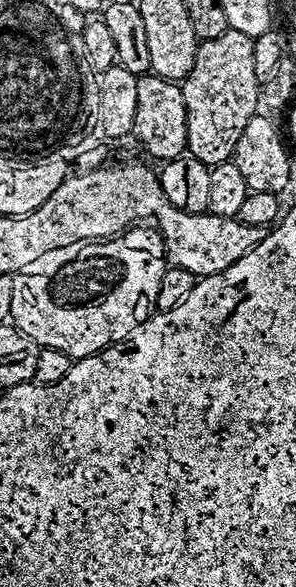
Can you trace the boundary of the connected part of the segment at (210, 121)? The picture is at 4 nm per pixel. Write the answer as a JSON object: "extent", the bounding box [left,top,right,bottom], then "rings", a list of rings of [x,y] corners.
{"extent":[183,29,261,168],"rings":[[[229,29],[222,36],[197,45],[194,68],[183,79],[188,117],[187,153],[210,168],[235,155],[238,136],[242,136],[246,124],[258,113],[261,85],[255,75],[254,56],[254,39]]]}

